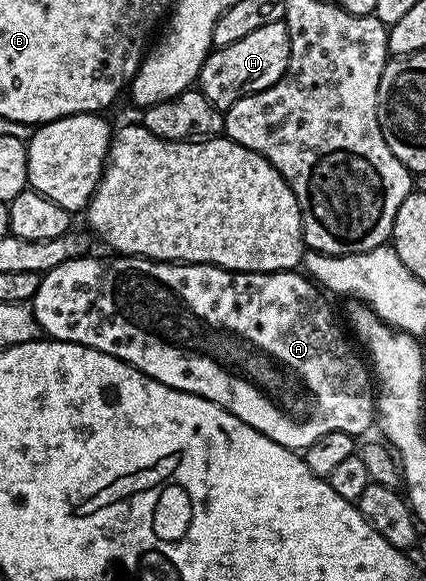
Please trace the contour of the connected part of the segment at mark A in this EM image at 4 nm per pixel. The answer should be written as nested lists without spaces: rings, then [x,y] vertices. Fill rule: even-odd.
[[[86,254],[80,256],[78,260],[63,262],[63,266],[55,266],[55,270],[42,275],[39,290],[32,298],[31,307],[38,329],[48,339],[82,344],[99,350],[103,354],[111,354],[135,366],[140,372],[150,376],[152,380],[163,382],[175,390],[183,390],[207,398],[223,410],[235,414],[235,418],[247,422],[247,426],[259,430],[259,434],[279,442],[279,446],[284,448],[303,450],[311,446],[315,438],[323,438],[323,434],[331,434],[331,430],[339,430],[343,434],[351,434],[357,438],[360,437],[360,432],[367,431],[371,426],[374,427],[375,384],[371,379],[370,369],[362,357],[362,361],[357,357],[358,349],[351,343],[346,329],[344,327],[341,329],[337,325],[337,320],[333,317],[333,308],[324,300],[326,297],[322,289],[316,283],[306,279],[300,271],[228,272],[226,268],[217,268],[214,264],[179,264],[168,260],[146,260],[140,256],[120,254],[112,258],[114,260],[96,260],[93,254]]]

